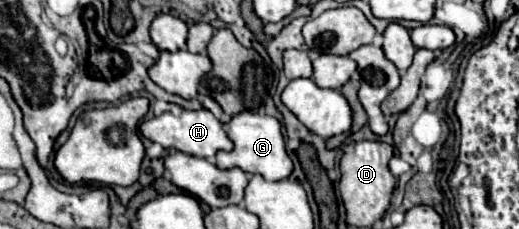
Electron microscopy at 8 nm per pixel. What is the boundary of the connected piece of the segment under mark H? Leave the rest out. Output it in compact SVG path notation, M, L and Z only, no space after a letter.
M183 109L183 113L179 117L175 117L173 113L163 113L159 117L145 119L139 129L147 139L163 145L165 149L177 149L177 151L183 151L183 153L195 155L195 157L213 159L217 151L231 151L233 149L233 143L227 137L227 133L223 131L221 121L217 121L215 115L207 109L199 109L199 111Z

